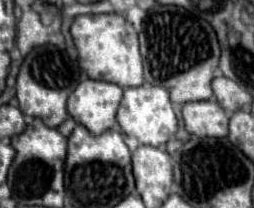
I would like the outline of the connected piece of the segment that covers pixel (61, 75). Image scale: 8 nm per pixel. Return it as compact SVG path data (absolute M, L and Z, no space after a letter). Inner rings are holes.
M41 46L41 48L33 48L23 64L21 70L17 74L17 102L19 102L19 110L27 116L35 116L41 118L49 128L57 128L65 118L67 118L67 98L69 94L79 86L79 66L77 60L65 50L65 48L57 48L57 46Z

